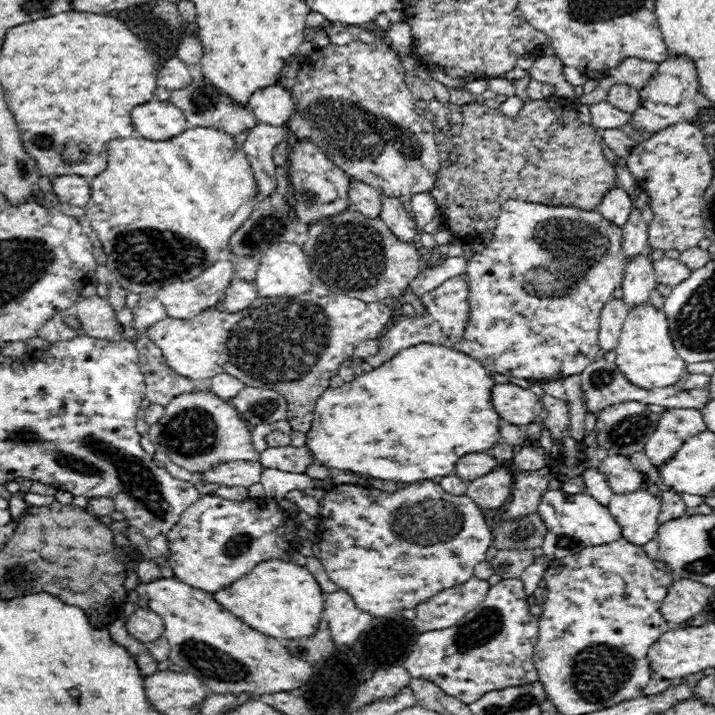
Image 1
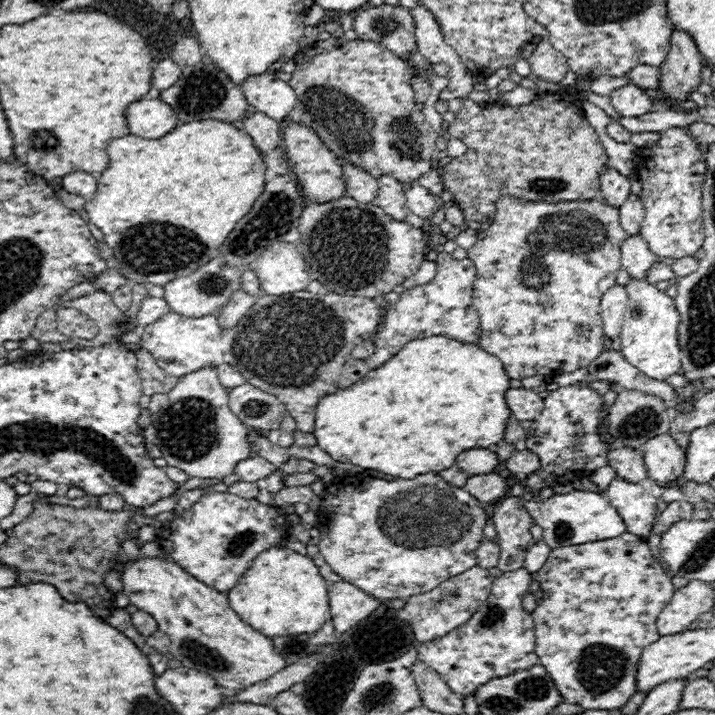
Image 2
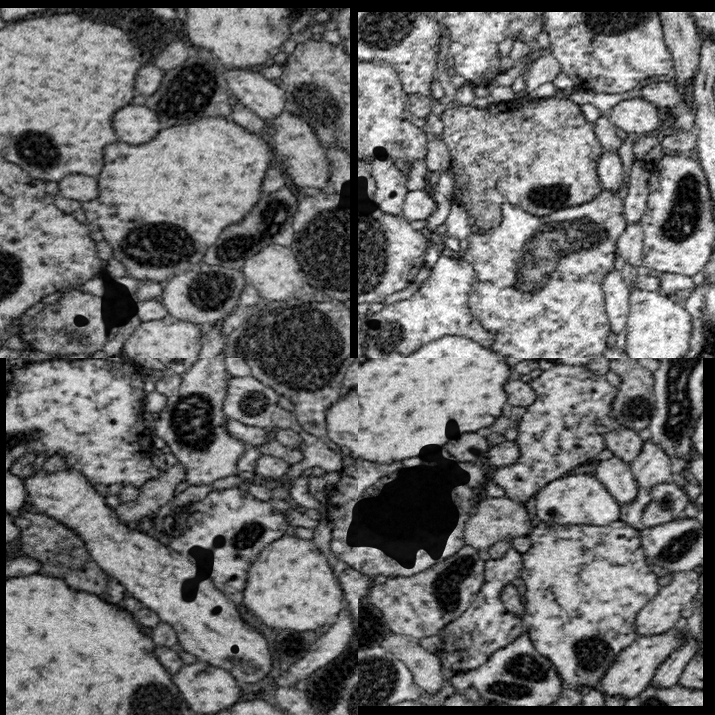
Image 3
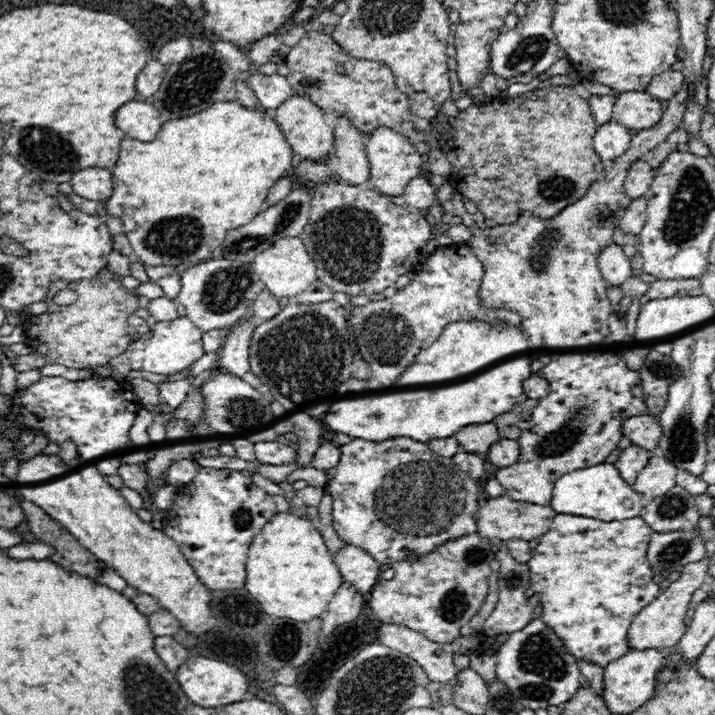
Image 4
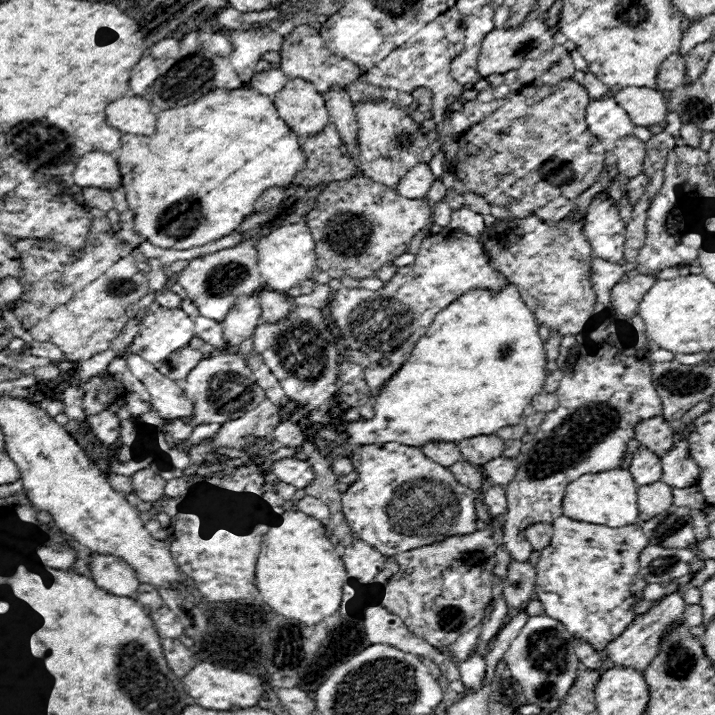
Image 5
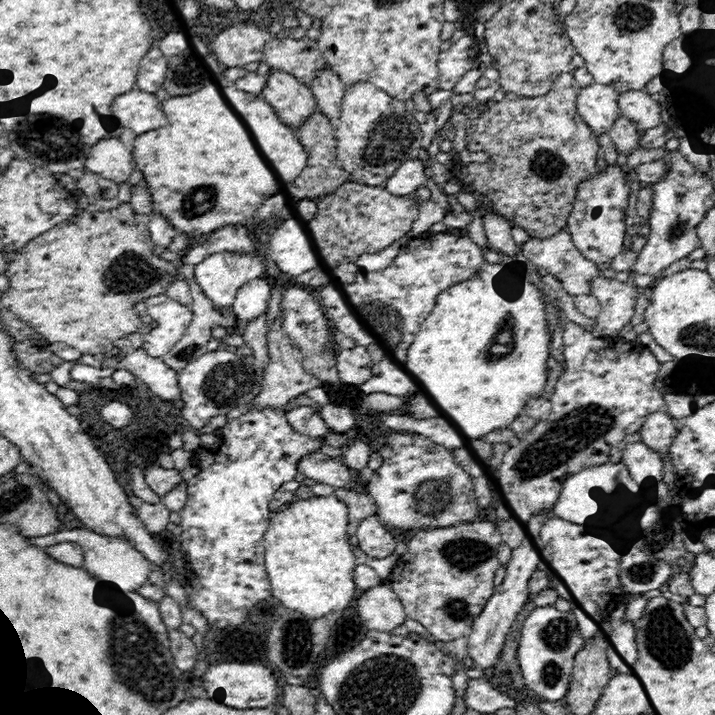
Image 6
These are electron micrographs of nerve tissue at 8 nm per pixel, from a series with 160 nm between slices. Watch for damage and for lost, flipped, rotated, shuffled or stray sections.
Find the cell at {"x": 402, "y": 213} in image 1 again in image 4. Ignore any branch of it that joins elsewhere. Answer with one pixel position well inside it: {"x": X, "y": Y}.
{"x": 394, "y": 162}

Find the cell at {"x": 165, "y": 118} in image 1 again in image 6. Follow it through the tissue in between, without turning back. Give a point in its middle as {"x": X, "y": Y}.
{"x": 144, "y": 112}

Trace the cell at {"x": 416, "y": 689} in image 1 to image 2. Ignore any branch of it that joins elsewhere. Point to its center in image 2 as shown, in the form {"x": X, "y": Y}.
{"x": 436, "y": 694}

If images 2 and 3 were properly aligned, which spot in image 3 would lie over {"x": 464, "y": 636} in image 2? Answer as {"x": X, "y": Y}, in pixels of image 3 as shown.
{"x": 452, "y": 627}

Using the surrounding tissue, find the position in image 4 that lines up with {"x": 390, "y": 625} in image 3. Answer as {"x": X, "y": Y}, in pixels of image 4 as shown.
{"x": 401, "y": 628}

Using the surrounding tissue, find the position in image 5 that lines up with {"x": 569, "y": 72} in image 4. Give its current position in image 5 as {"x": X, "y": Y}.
{"x": 568, "y": 67}

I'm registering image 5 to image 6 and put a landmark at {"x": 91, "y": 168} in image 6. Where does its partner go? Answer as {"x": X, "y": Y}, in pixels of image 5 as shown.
{"x": 84, "y": 172}

